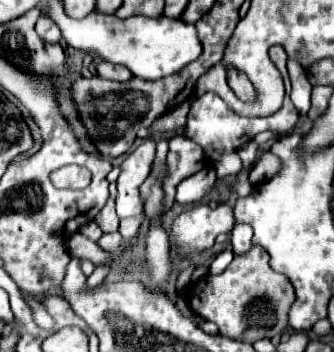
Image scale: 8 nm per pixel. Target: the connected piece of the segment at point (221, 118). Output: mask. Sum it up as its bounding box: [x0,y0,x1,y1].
[185,45,299,166]

